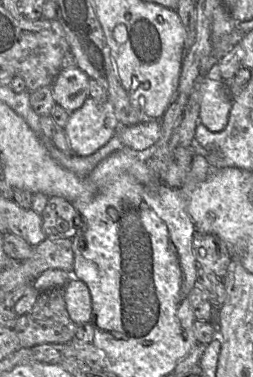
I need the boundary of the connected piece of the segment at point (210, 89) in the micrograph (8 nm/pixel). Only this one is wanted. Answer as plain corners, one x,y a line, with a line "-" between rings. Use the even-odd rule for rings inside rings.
204,76
198,82
198,86
199,122
212,132
223,130
227,125
233,100
225,82
217,76

